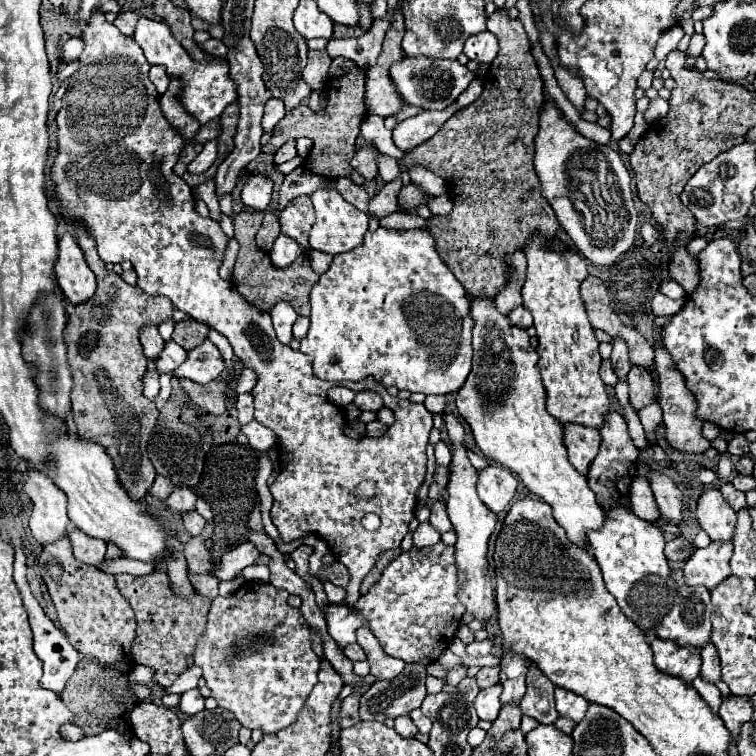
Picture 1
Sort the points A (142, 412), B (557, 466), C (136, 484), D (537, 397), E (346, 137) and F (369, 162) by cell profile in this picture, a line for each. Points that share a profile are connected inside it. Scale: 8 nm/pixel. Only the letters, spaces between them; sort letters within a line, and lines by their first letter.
A C
B D
E
F

